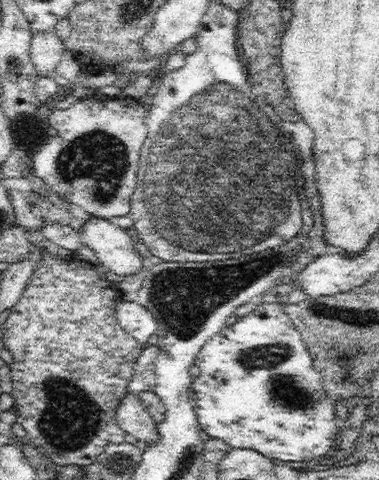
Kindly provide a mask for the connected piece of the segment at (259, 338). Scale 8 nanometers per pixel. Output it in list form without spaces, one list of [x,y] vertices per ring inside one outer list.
[[[258,300],[258,305],[253,312],[239,317],[239,320],[237,319],[226,331],[214,334],[207,342],[204,342],[198,352],[195,365],[200,368],[201,373],[192,380],[191,395],[194,399],[193,405],[198,417],[198,424],[207,436],[221,438],[223,442],[229,444],[230,448],[255,450],[271,459],[300,464],[324,456],[335,446],[335,441],[340,434],[338,427],[341,424],[335,411],[336,402],[331,400],[324,391],[322,378],[313,366],[311,353],[308,351],[307,345],[300,340],[299,331],[281,307],[281,303],[261,303]]]

